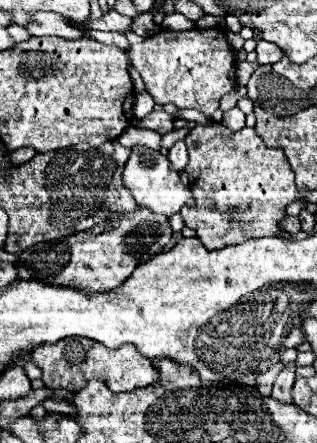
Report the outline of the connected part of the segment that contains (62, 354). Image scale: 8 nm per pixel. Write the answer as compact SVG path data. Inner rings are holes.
M65 338L57 344L35 348L31 360L43 370L43 382L47 388L65 388L71 392L77 392L77 388L85 386L93 378L107 384L107 388L113 392L129 392L135 388L151 386L159 380L159 372L155 370L153 362L139 354L137 348L131 344L109 350L103 344L95 344L87 338Z

